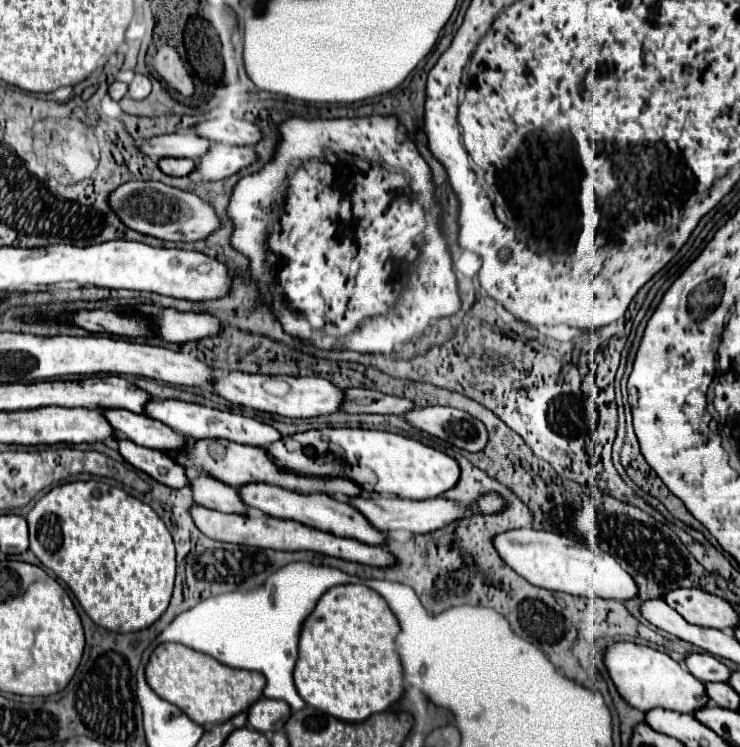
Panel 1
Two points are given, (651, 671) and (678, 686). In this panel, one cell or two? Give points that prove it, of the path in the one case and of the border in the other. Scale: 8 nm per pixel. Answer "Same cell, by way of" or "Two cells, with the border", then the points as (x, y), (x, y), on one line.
Same cell, by way of (666, 685)

